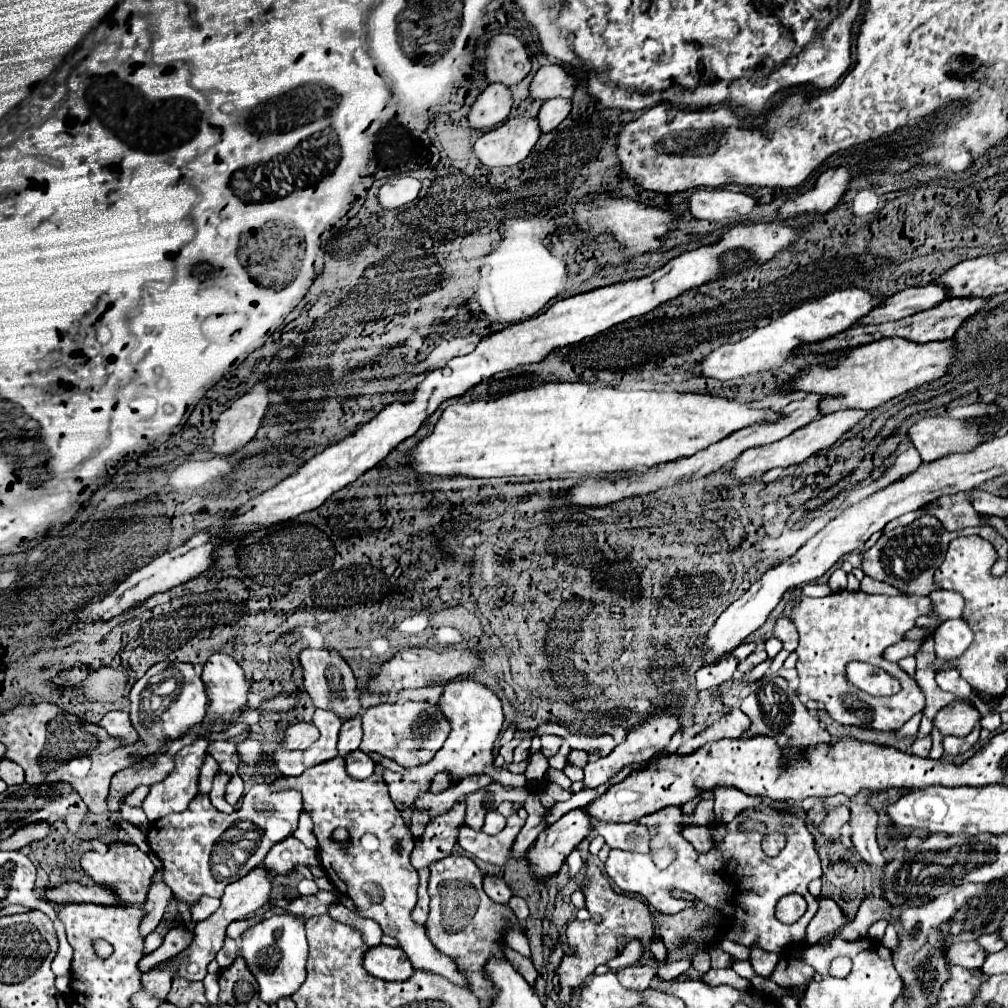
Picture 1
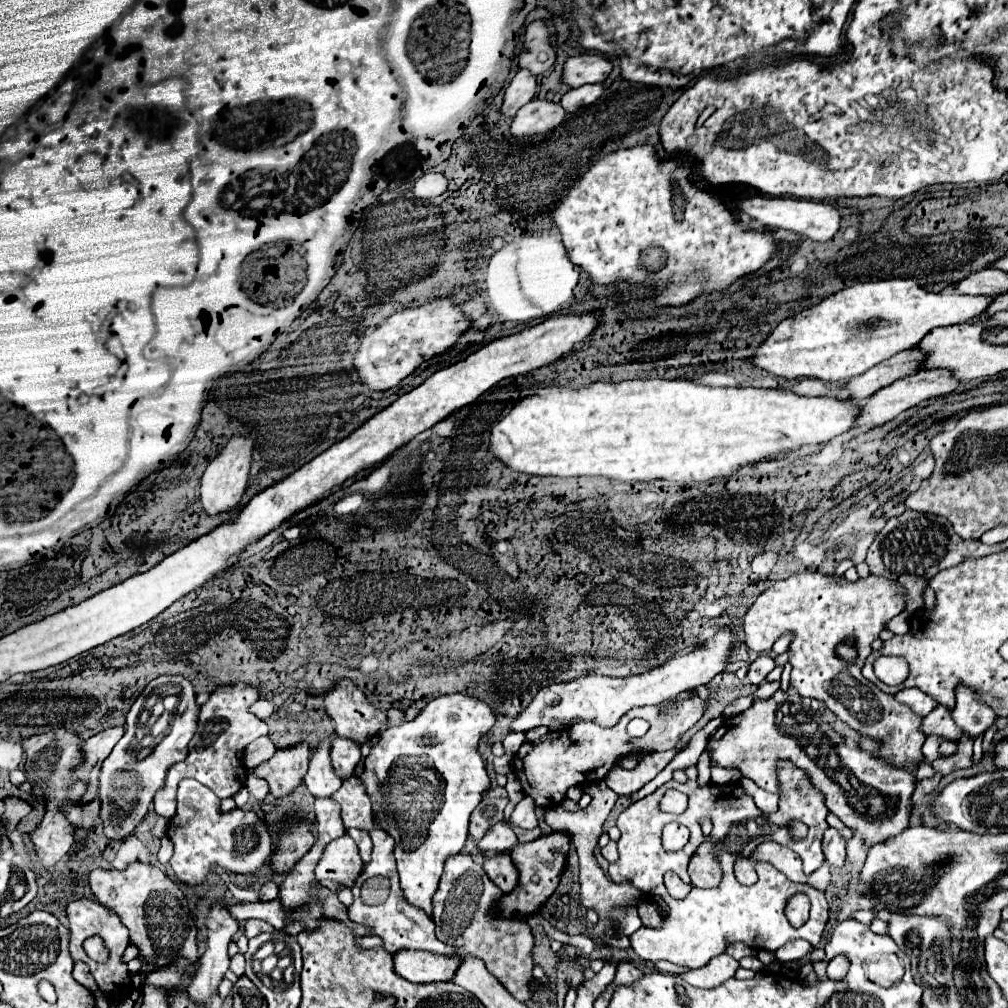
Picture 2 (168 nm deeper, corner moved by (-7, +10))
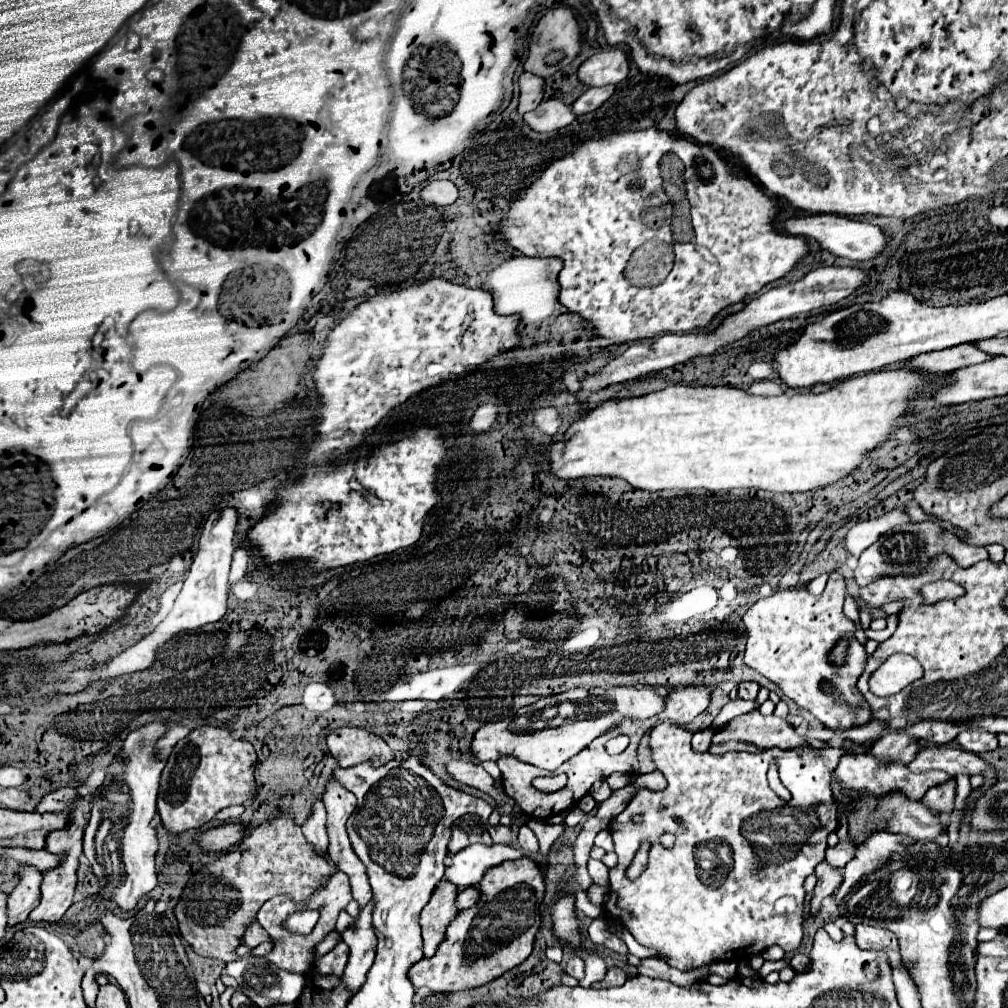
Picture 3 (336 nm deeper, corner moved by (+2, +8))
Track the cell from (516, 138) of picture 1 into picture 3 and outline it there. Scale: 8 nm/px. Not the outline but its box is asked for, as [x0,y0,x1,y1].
[524,100,576,132]

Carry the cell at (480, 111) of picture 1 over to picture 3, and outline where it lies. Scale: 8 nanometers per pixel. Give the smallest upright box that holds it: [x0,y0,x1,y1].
[518,72,544,114]

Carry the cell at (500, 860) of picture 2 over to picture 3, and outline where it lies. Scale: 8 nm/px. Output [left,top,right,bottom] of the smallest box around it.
[456,888,478,910]

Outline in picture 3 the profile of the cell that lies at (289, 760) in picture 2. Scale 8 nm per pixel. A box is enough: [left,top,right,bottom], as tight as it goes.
[174,810,334,964]

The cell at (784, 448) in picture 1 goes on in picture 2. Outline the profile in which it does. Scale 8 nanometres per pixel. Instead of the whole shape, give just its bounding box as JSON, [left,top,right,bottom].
[853,370,959,430]

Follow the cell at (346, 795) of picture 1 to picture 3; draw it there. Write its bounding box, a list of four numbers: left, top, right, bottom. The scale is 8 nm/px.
[342,904,376,998]

